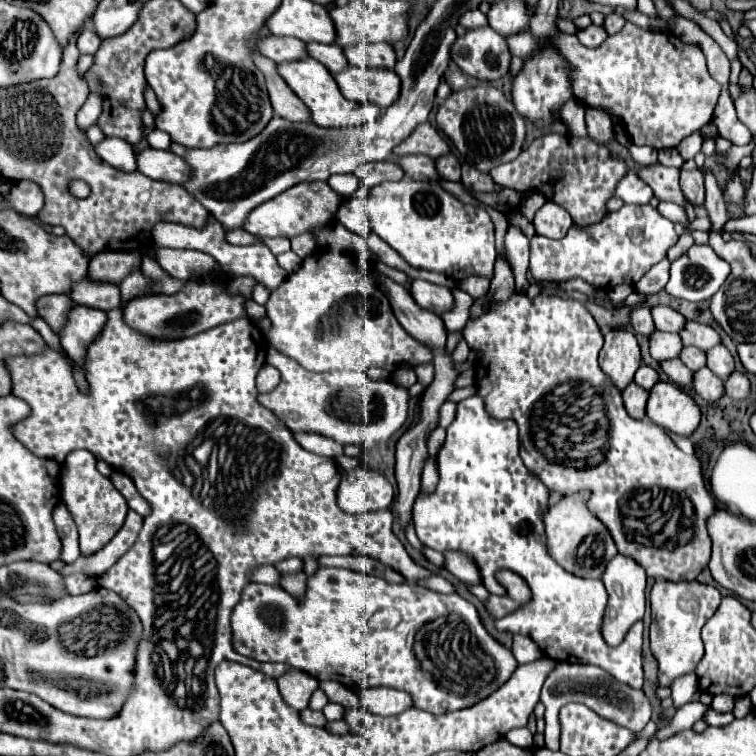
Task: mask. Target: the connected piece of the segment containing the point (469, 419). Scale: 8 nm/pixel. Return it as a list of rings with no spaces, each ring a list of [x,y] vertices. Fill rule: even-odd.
[[[479,396],[465,398],[457,402],[455,420],[447,428],[447,438],[437,454],[439,466],[439,482],[433,494],[419,494],[413,504],[413,522],[419,540],[437,550],[437,552],[461,552],[473,562],[477,562],[481,584],[491,594],[505,594],[505,588],[495,580],[495,572],[507,568],[519,574],[531,588],[531,602],[521,604],[515,614],[503,616],[495,620],[495,628],[499,632],[511,632],[531,638],[543,654],[551,656],[551,660],[559,662],[581,662],[595,664],[607,670],[613,678],[625,682],[627,686],[643,686],[643,668],[641,668],[641,644],[643,644],[643,622],[637,622],[623,644],[611,648],[605,644],[601,636],[601,620],[607,604],[607,592],[601,580],[585,580],[565,572],[545,550],[545,530],[543,530],[543,514],[547,512],[549,490],[535,478],[523,464],[519,456],[519,440],[517,440],[517,424],[513,420],[495,420],[483,408],[483,400]]]

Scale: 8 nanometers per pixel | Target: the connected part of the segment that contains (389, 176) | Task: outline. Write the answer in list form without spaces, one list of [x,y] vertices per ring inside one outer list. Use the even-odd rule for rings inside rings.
[[[393,160],[383,162],[365,162],[353,172],[363,186],[377,186],[385,180],[401,180],[403,170]]]

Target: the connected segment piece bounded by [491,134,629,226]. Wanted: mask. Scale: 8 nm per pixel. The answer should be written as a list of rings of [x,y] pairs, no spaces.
[[[547,134],[533,140],[513,162],[491,170],[495,184],[513,190],[535,190],[565,208],[577,226],[591,226],[605,218],[605,202],[613,196],[617,182],[629,172],[627,162],[613,154],[607,146],[593,142],[589,136],[559,136]]]

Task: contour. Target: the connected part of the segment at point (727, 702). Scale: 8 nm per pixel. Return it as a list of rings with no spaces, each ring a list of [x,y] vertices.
[[[719,694],[719,696],[713,696],[713,702],[711,706],[717,710],[717,712],[731,712],[734,708],[735,698],[729,696],[729,694]]]

